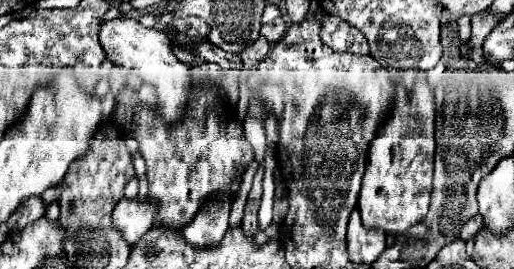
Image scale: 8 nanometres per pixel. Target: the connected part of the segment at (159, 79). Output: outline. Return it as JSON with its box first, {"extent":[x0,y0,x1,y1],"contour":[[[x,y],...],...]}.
{"extent":[99,17,191,125],"contour":[[[117,17],[117,19],[103,23],[99,39],[101,39],[101,45],[107,53],[107,59],[110,59],[114,64],[129,64],[129,68],[139,67],[141,64],[141,69],[147,73],[145,81],[151,83],[157,91],[157,107],[161,111],[161,117],[165,119],[165,125],[179,123],[185,115],[185,109],[187,109],[191,75],[189,75],[189,67],[173,55],[169,37],[165,33],[155,31],[155,29],[143,27],[137,19],[131,19],[131,17],[119,19]]]}

